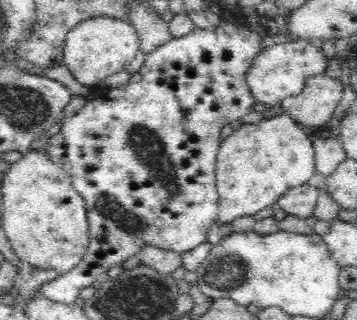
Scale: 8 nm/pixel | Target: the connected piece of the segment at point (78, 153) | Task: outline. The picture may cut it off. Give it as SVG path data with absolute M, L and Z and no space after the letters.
M234 16L228 21L221 21L217 29L208 31L200 29L197 26L186 36L180 38L173 37L170 42L158 46L154 52L150 52L145 56L145 61L138 71L132 74L131 79L120 86L124 88L124 98L116 98L116 100L108 100L108 98L96 98L86 102L86 105L74 116L65 118L61 121L58 127L51 133L51 137L46 145L50 161L56 167L66 171L72 178L72 187L77 190L85 200L87 210L87 221L89 222L90 242L83 256L82 262L76 268L69 270L64 275L58 275L54 280L42 285L38 290L40 297L49 298L54 302L63 302L64 304L72 304L78 297L78 294L86 288L94 284L94 280L114 268L114 266L122 266L128 258L137 256L138 252L144 246L154 246L164 251L172 251L177 254L190 252L197 246L207 242L208 231L211 224L217 220L218 216L218 200L219 194L217 191L217 156L219 154L222 138L220 133L222 128L229 125L237 125L241 118L248 116L254 111L257 101L254 95L250 93L250 87L246 82L246 74L258 53L262 50L260 41L263 34L258 33L258 30L250 28L249 24L245 23L243 16Z

